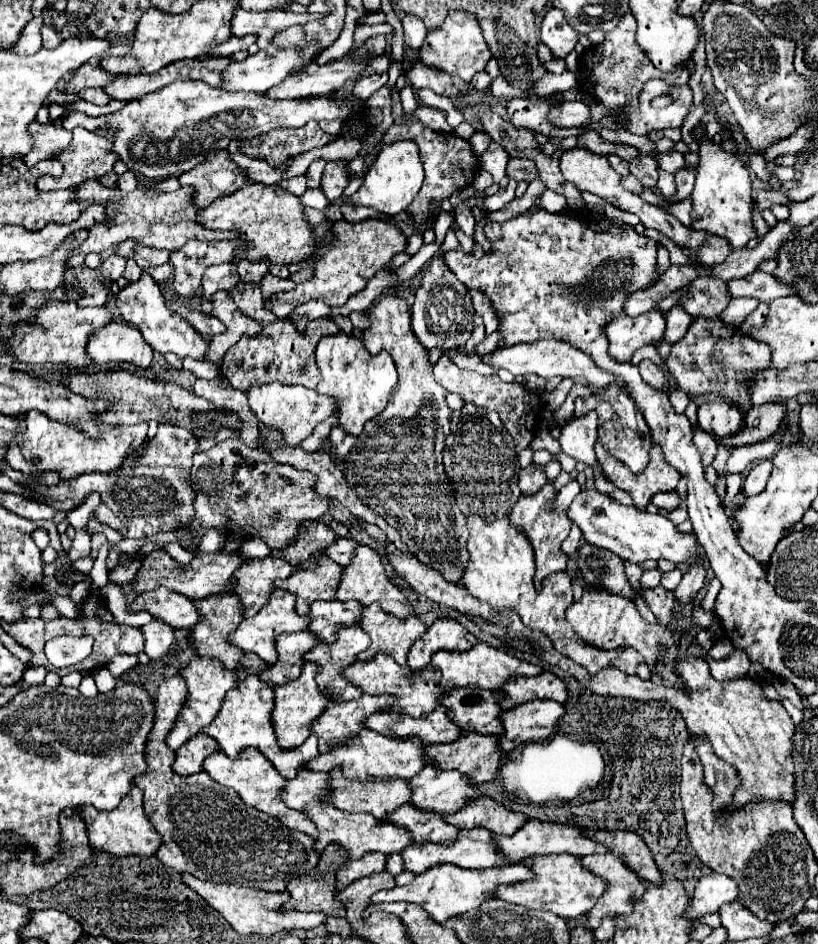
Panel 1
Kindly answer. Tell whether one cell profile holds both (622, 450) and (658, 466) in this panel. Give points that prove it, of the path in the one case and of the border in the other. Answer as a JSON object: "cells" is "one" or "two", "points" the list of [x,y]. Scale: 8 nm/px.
{"cells":"two","points":[[598,439],[609,451],[609,454],[625,464],[633,474],[640,474],[645,471],[649,461],[648,455],[653,444]]}

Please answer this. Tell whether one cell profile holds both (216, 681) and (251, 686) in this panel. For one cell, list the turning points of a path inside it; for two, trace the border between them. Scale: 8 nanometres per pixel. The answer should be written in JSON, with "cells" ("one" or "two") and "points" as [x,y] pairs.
{"cells":"two","points":[[202,733],[202,729],[208,726],[213,721],[213,718],[217,716],[225,694],[237,686],[238,681]]}

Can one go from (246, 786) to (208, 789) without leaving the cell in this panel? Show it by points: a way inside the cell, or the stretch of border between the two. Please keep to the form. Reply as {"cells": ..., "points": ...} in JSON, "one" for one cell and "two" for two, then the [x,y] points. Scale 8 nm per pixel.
{"cells":"two","points":[[219,784],[232,788],[247,806],[256,808],[259,812],[264,812],[269,814],[269,816],[274,816],[288,829]]}

